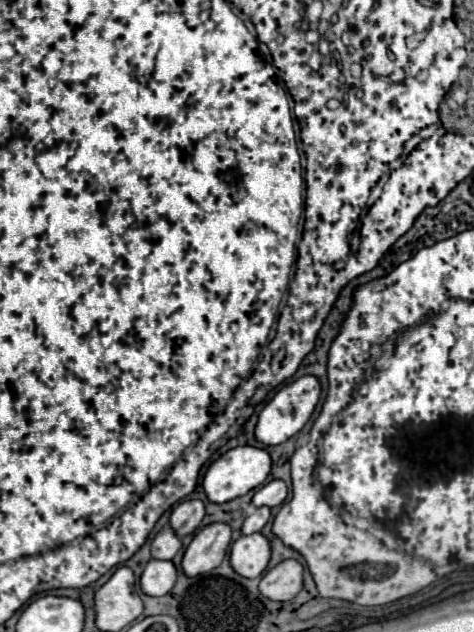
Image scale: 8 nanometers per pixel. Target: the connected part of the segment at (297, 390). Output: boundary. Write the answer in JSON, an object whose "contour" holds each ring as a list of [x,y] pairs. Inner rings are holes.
{"contour":[[[303,375],[297,381],[285,385],[281,391],[275,393],[275,397],[259,413],[259,421],[257,421],[257,427],[255,427],[255,437],[265,445],[285,443],[289,437],[299,433],[303,429],[303,425],[309,421],[319,397],[321,397],[321,383],[315,375]]]}

